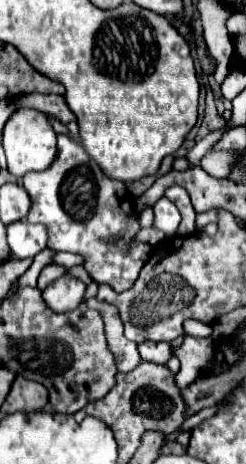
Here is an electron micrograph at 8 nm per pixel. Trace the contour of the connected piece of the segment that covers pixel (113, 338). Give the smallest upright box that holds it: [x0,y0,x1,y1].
[85,297,141,373]

